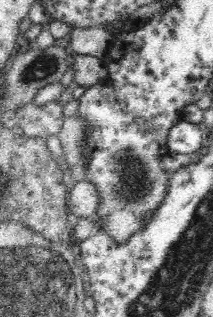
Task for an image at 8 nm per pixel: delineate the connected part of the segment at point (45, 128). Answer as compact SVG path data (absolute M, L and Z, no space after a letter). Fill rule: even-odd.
M54 100L44 106L36 106L31 102L16 110L17 131L30 138L46 139L48 136L60 134L64 121L64 107Z

